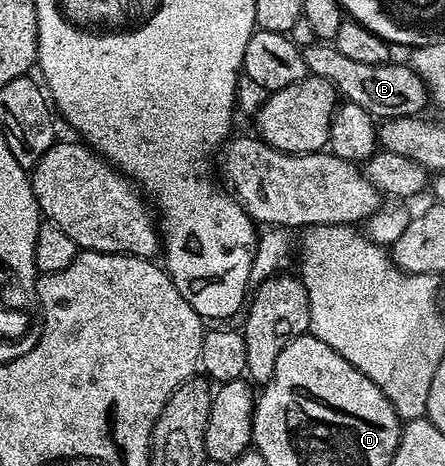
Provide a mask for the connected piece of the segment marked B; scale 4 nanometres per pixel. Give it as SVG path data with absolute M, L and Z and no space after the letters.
M313 43L302 49L302 58L307 70L313 76L327 81L334 86L339 94L343 93L346 101L364 107L375 119L389 119L392 117L415 116L425 105L428 105L426 85L420 75L409 64L373 65L372 63L356 63L348 59L348 55L340 55L340 51L330 43Z

